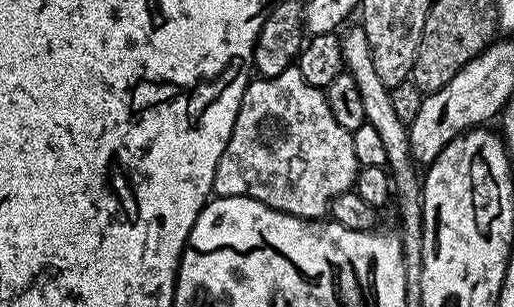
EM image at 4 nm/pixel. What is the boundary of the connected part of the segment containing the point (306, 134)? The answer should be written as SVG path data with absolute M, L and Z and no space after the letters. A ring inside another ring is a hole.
M291 66L275 76L251 79L244 90L228 146L224 146L214 171L213 195L247 196L301 220L322 220L330 211L330 203L353 189L359 167L356 150L352 150L352 132L336 122L327 93L306 84L298 67Z

